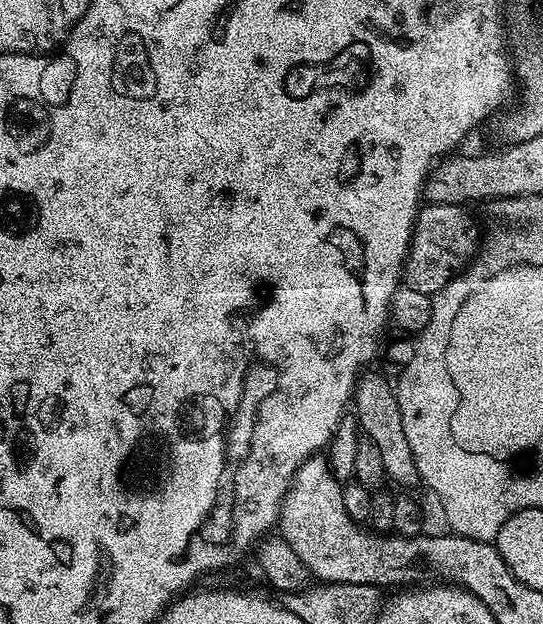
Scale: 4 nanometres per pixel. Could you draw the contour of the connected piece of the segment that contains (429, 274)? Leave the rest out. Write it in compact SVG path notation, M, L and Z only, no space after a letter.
M426 203L419 206L410 238L410 254L402 268L404 286L433 297L474 258L480 247L480 235L478 239L478 227L466 211L469 210L462 205Z

